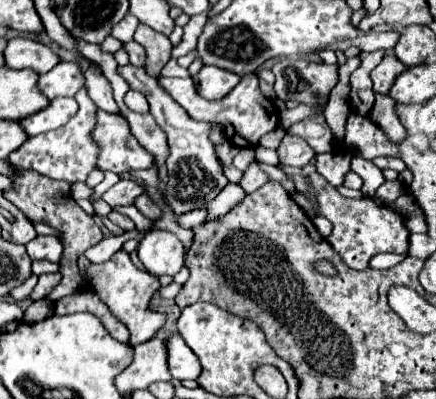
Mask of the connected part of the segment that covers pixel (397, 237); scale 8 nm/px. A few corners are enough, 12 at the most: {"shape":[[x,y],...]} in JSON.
{"shape":[[321,174],[295,204],[333,224],[327,242],[356,270],[379,252],[409,254],[405,216],[343,198]]}

